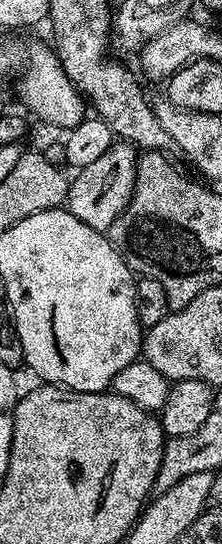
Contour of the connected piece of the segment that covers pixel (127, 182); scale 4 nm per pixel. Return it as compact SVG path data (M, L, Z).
M122 140L112 141L109 152L104 152L99 159L88 166L82 167L79 174L70 179L67 188L65 208L81 224L89 224L89 228L104 232L125 212L129 200L135 191L135 163L137 151L135 147Z

